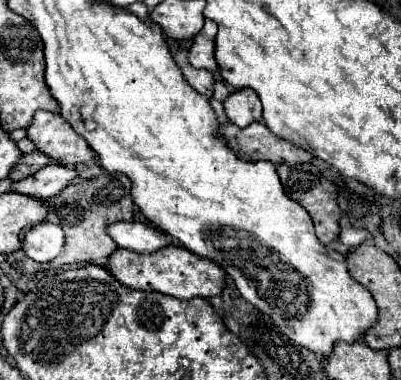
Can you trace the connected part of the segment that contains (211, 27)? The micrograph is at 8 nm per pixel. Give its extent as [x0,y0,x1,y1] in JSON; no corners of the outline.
[189,20,217,72]

